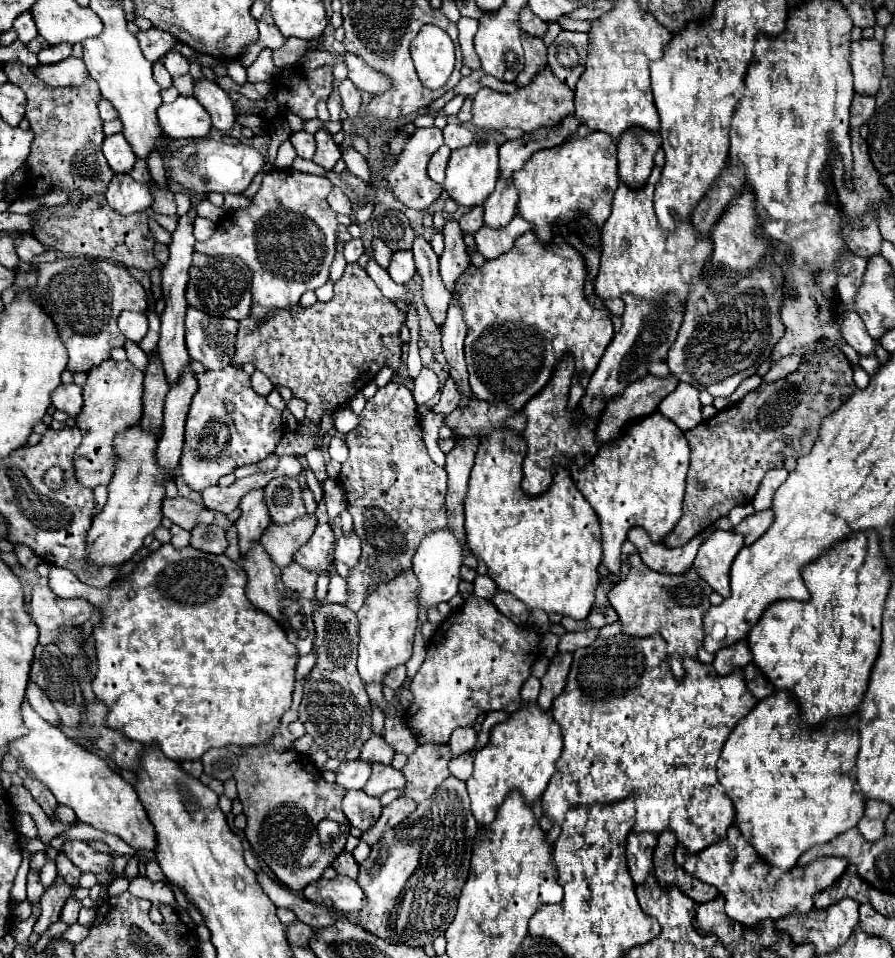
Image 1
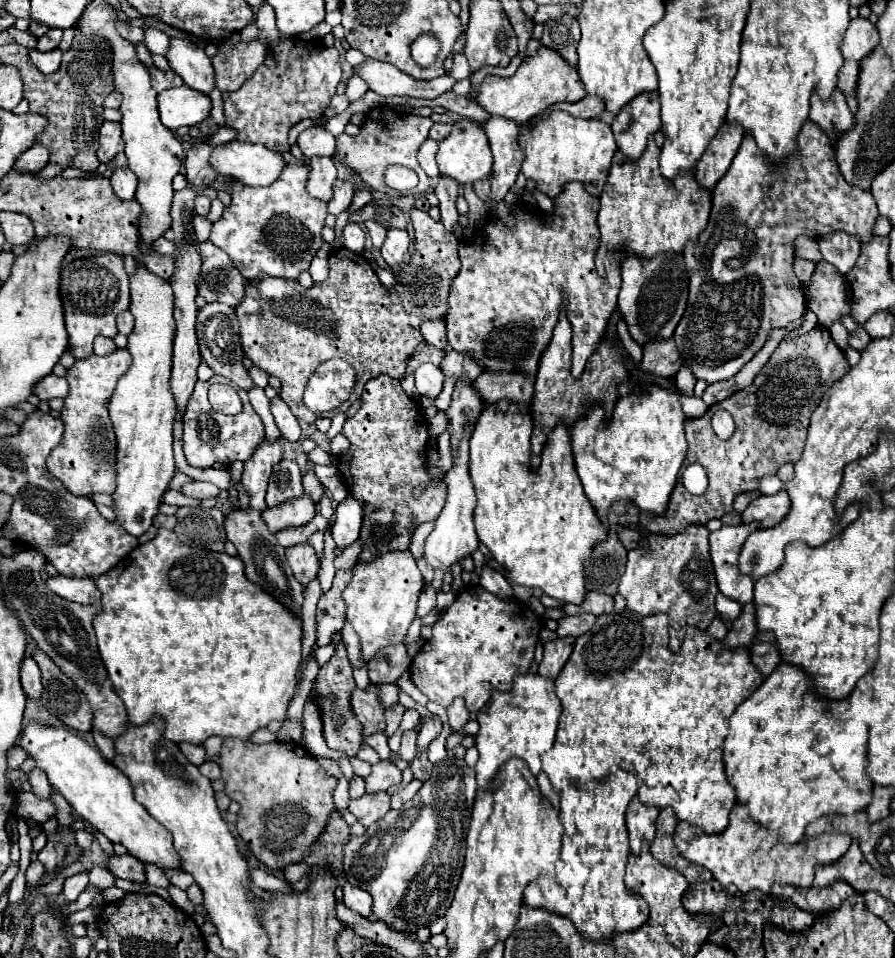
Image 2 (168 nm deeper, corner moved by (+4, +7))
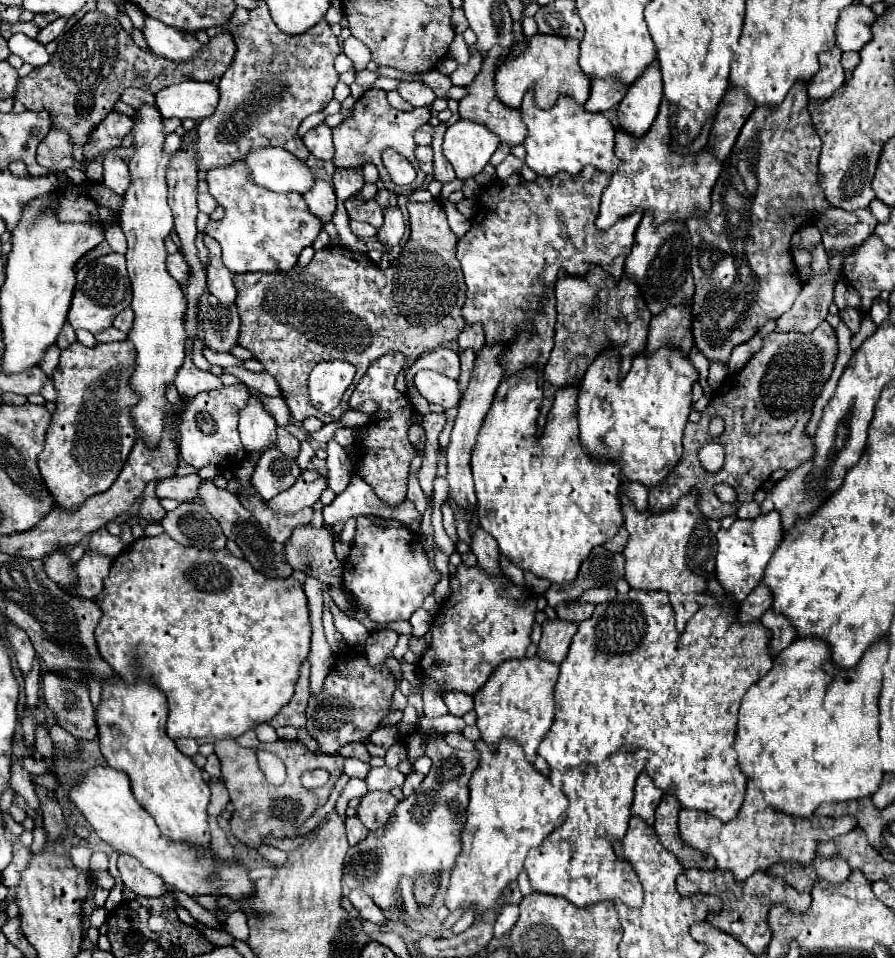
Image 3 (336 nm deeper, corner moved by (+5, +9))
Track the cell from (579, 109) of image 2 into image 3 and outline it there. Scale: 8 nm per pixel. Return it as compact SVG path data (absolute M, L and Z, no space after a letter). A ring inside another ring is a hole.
M592 80L590 98L584 104L588 112L606 112L614 108L626 94L626 88L614 84L614 80Z

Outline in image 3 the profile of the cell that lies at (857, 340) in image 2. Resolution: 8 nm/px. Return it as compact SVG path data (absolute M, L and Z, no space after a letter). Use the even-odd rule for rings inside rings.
M846 308L846 310L842 312L842 318L844 318L844 322L846 322L846 326L850 328L850 332L852 332L852 334L856 334L856 332L860 330L862 314L860 314L856 308Z

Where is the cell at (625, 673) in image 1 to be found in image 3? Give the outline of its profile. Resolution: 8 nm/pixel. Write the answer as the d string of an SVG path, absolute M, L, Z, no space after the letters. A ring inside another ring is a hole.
M630 590L624 598L616 598L612 602L604 602L598 604L592 618L584 620L578 626L578 632L574 634L574 640L570 644L570 652L566 656L566 660L560 664L560 676L554 688L554 696L556 696L556 718L552 728L548 730L548 734L544 736L542 744L538 746L538 754L552 766L552 764L566 764L570 768L586 768L588 764L600 764L602 760L606 760L612 752L618 750L626 750L626 752L634 752L640 748L648 750L648 762L646 762L646 772L648 776L654 780L654 784L662 790L662 792L670 792L674 794L682 808L686 810L702 810L708 812L710 816L716 816L722 822L730 822L738 816L738 810L742 806L744 800L744 790L746 790L746 776L738 770L738 762L736 762L736 752L732 748L734 736L736 736L736 722L738 722L738 708L740 708L740 700L746 694L746 690L756 684L760 678L766 675L773 666L774 657L768 652L768 640L770 640L770 632L760 624L740 624L734 618L734 610L726 604L720 606L708 592L706 596L700 596L700 610L688 620L686 630L682 634L676 632L674 628L674 612L672 606L668 602L666 592L640 592L640 590Z

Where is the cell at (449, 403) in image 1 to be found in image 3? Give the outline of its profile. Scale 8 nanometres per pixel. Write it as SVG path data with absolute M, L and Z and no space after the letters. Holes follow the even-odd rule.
M480 324L466 326L466 328L462 330L462 334L458 336L458 352L462 352L462 350L480 352L482 348L484 348L484 334L482 334L482 326L480 326Z

